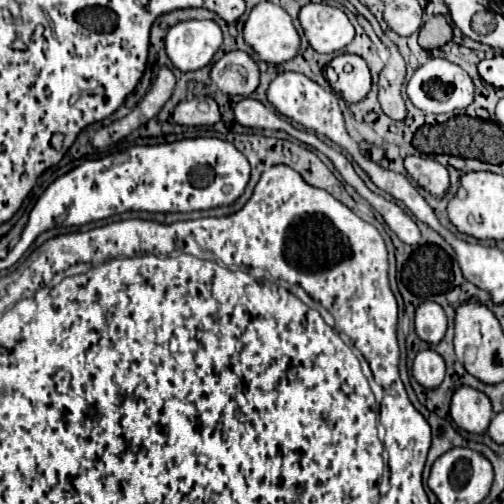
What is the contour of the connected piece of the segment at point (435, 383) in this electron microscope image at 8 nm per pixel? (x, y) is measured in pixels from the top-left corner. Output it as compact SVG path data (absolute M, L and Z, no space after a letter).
M422 350L418 352L414 366L412 366L412 376L416 382L428 390L434 390L442 384L444 380L444 360L436 350Z

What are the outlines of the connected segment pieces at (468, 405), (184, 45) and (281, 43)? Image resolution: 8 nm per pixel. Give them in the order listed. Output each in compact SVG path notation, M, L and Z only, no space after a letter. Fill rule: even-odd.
M462 386L454 392L450 404L450 416L458 428L470 434L484 434L494 416L492 404L486 394Z
M188 20L166 34L166 54L180 72L196 72L208 66L222 46L222 30L212 20Z
M260 2L252 8L244 24L244 40L268 64L284 64L298 54L300 36L292 26L288 12L272 2Z

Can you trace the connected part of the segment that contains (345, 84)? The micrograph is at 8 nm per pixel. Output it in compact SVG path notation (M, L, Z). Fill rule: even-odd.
M340 54L328 62L324 71L328 67L338 72L338 80L332 84L332 88L344 102L352 104L366 98L366 94L370 92L372 80L364 58L356 54Z

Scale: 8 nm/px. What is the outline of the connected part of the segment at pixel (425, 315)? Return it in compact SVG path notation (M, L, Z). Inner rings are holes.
M424 302L416 310L416 334L420 340L436 346L446 334L446 314L436 302Z

